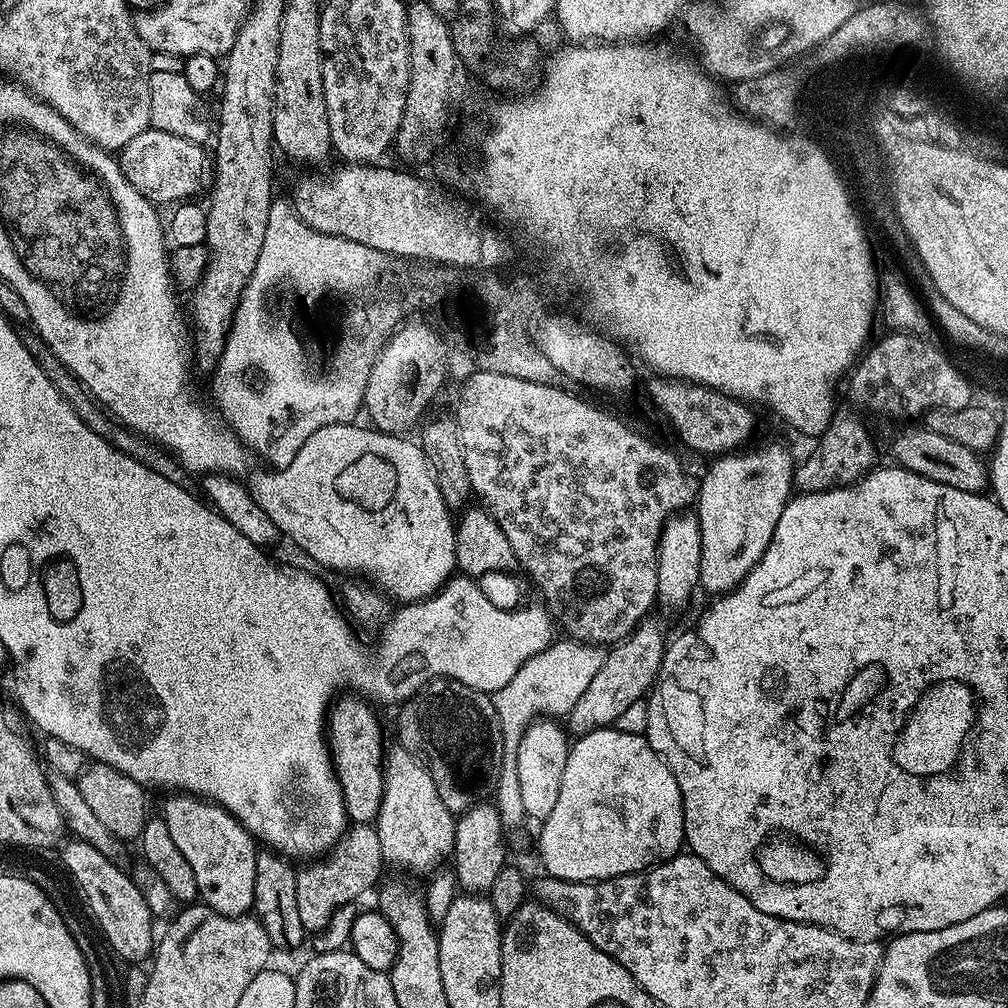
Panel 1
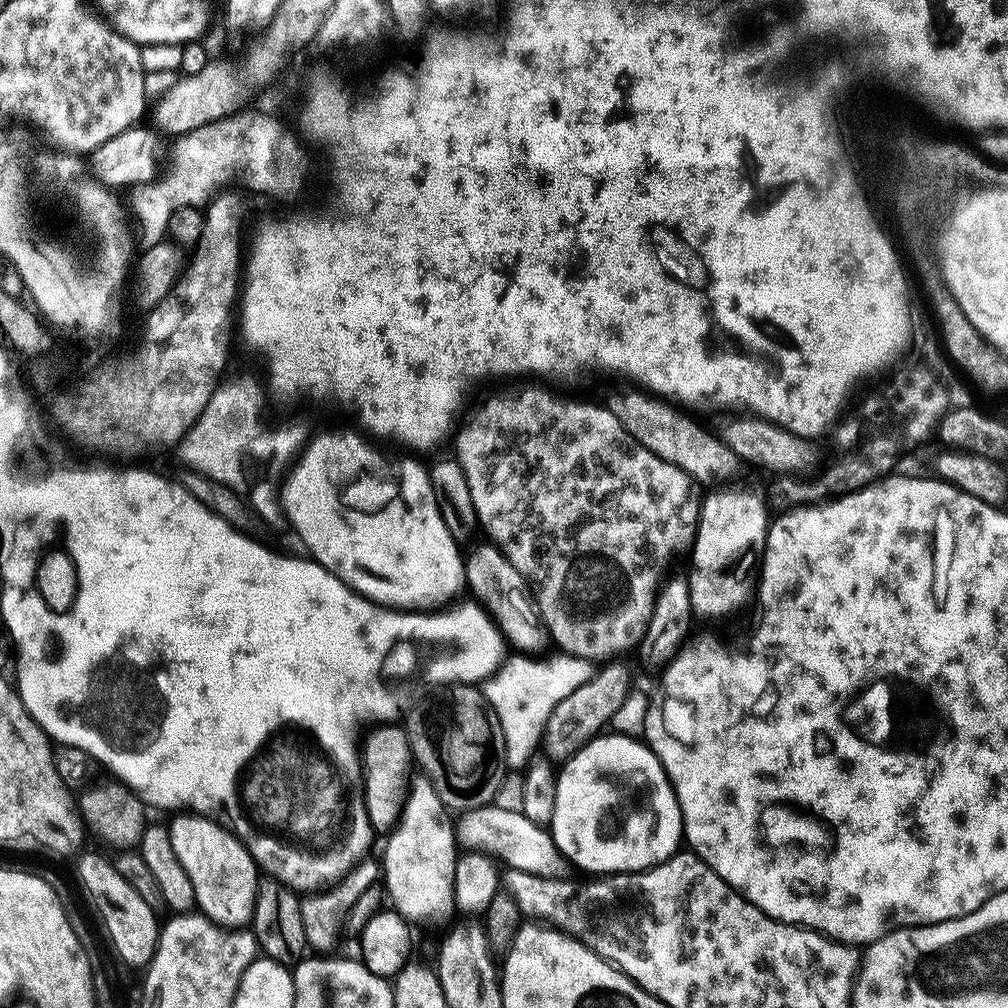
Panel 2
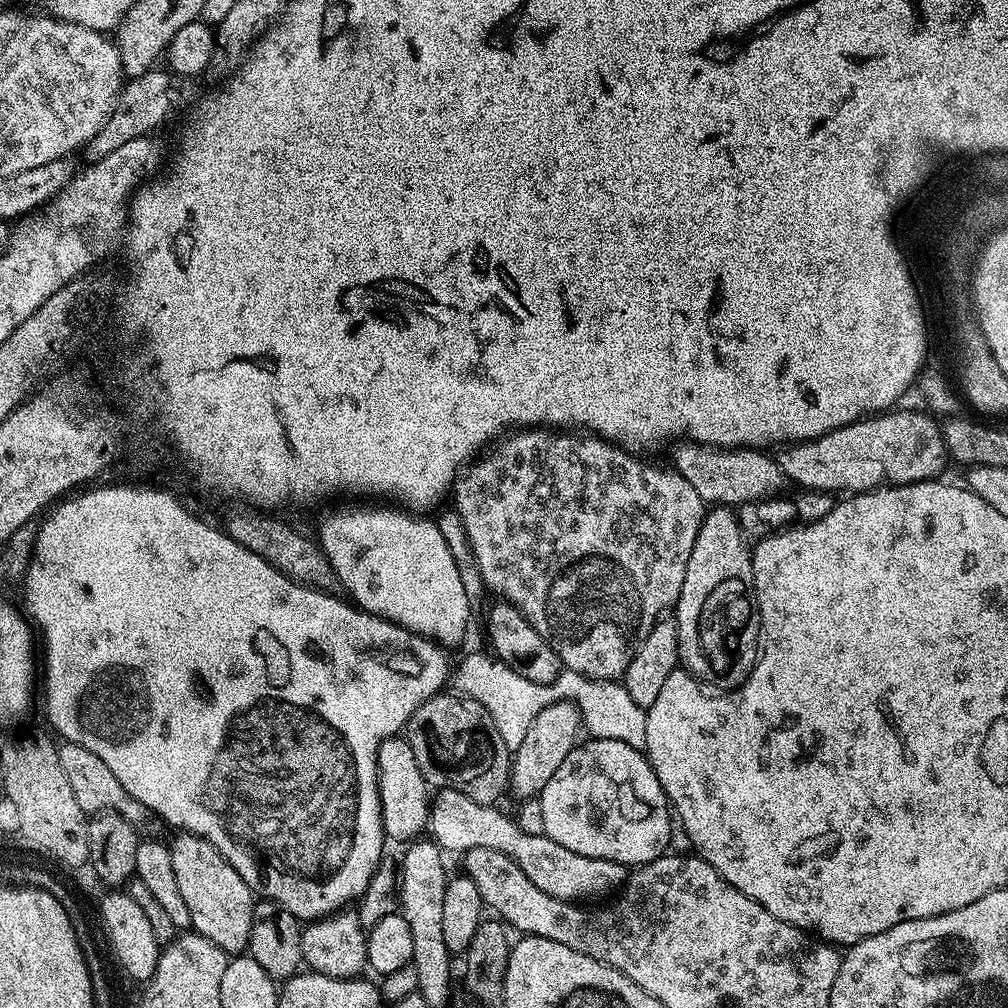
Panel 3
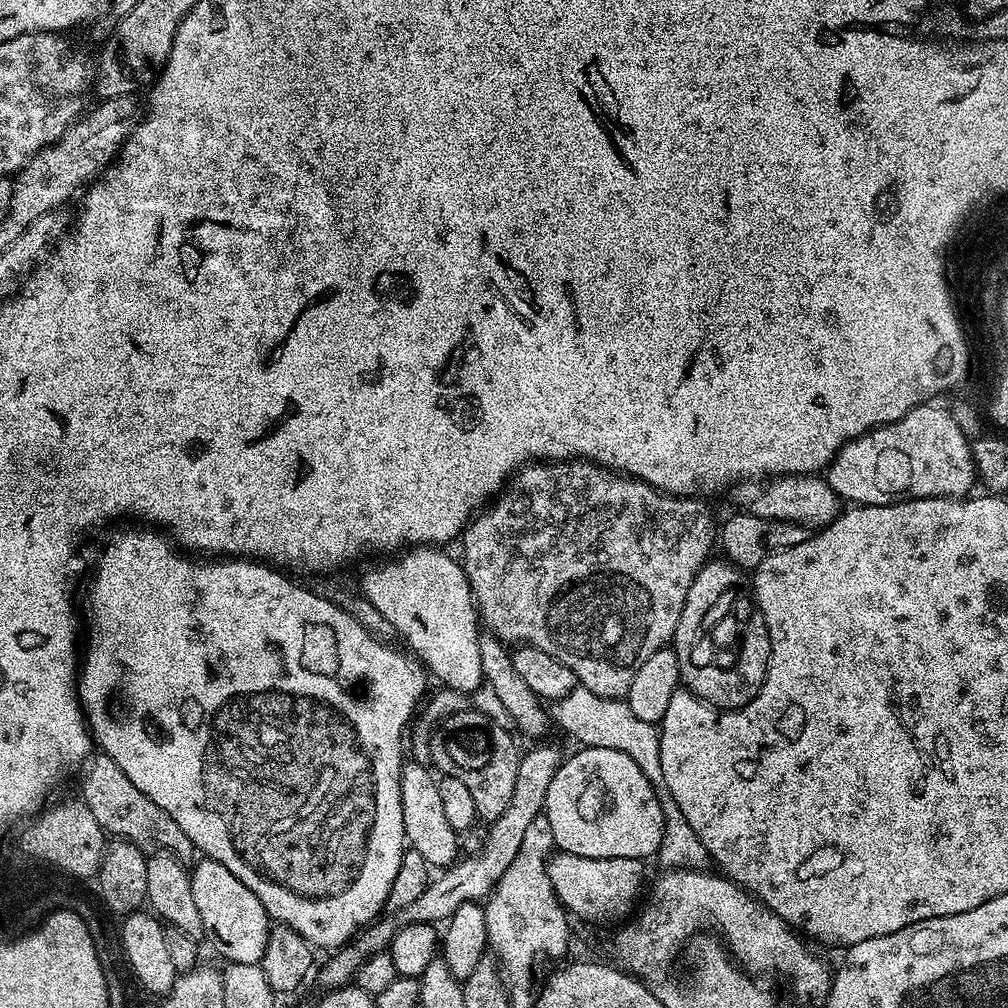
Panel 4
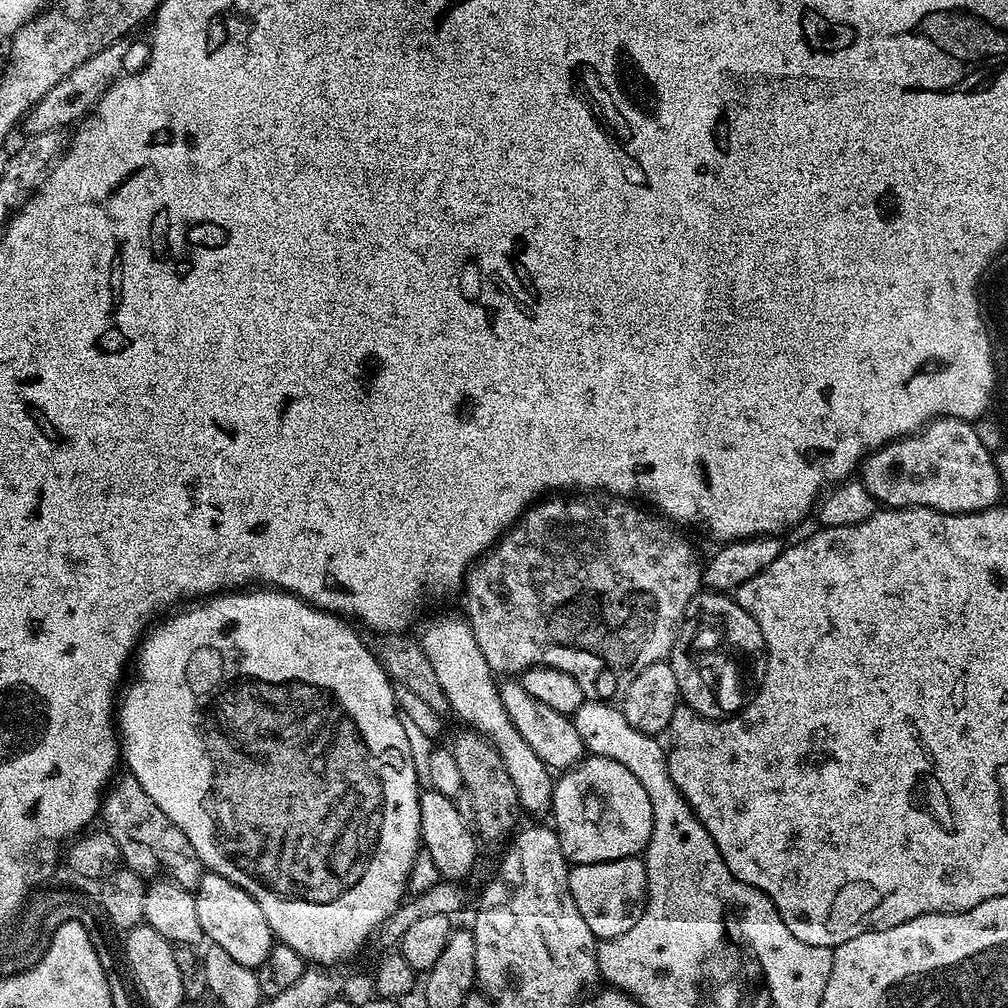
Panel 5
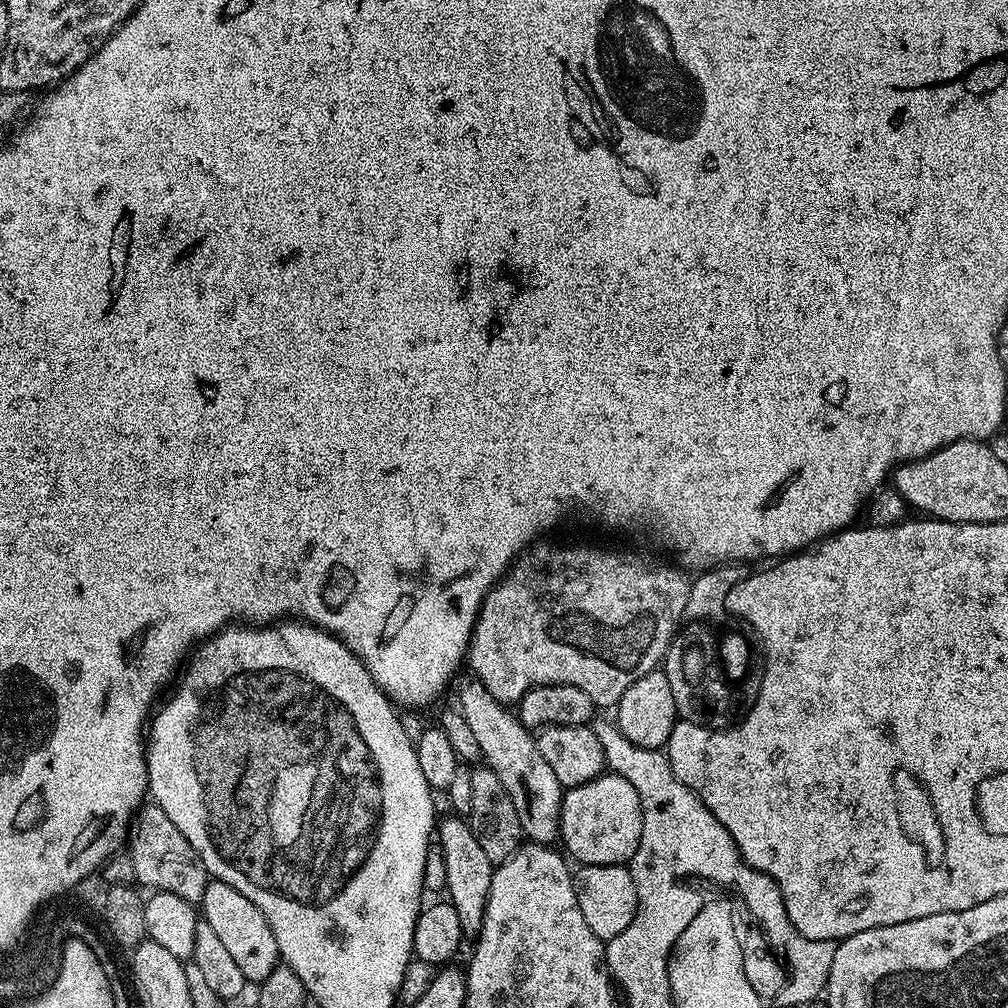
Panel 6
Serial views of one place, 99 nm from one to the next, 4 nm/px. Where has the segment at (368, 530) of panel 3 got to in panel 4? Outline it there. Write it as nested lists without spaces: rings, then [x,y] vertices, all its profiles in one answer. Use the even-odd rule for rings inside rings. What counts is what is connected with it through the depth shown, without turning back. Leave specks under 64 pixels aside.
[[[436,546],[409,547],[385,559],[385,564],[374,565],[364,576],[362,591],[443,687],[471,694],[484,684],[482,654],[478,654],[482,628],[463,563],[444,552]]]

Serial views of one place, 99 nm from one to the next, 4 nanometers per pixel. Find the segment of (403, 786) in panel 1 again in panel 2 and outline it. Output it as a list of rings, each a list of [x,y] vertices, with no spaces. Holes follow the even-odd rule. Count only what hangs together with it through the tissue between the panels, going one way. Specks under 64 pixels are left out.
[[[420,774],[411,781],[408,801],[400,821],[387,837],[382,859],[382,884],[391,907],[399,916],[416,924],[444,924],[456,912],[454,870],[458,845],[454,820],[438,798],[428,777]]]

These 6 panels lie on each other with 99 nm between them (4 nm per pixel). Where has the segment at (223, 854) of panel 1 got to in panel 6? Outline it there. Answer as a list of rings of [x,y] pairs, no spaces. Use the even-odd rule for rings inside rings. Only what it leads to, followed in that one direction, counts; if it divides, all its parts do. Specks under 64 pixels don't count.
[[[213,879],[206,886],[202,918],[213,928],[214,934],[218,934],[218,939],[226,946],[226,951],[234,957],[234,963],[238,965],[238,970],[242,970],[245,981],[259,982],[266,979],[270,970],[274,970],[277,964],[281,963],[278,942],[274,942],[274,934],[266,918],[262,918],[262,910],[258,910],[258,906],[254,906],[250,898],[238,894],[234,886]]]

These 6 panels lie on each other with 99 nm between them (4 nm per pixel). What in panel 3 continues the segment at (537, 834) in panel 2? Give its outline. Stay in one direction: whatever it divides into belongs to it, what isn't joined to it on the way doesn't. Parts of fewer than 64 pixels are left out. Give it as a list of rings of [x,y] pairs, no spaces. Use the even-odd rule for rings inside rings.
[[[444,786],[437,792],[440,793],[437,796],[435,793],[430,800],[430,836],[445,853],[463,854],[475,848],[496,850],[509,856],[513,865],[525,872],[538,890],[573,902],[596,902],[599,896],[608,896],[616,891],[619,893],[629,879],[630,872],[625,865],[602,858],[586,858],[582,854],[574,854],[574,850],[566,850],[566,846],[546,835],[532,836],[529,832],[523,832],[513,817],[511,820],[495,812],[495,807],[474,802],[474,798],[462,794],[457,788]]]

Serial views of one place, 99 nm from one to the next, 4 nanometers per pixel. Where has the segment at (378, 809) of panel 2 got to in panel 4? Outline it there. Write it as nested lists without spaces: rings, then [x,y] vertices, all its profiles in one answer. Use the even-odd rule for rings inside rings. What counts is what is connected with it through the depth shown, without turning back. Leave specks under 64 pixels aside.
[[[408,762],[400,769],[404,835],[410,847],[418,850],[418,854],[422,854],[422,858],[426,858],[429,866],[436,870],[443,870],[457,859],[456,840],[458,840],[458,833],[446,819],[442,798],[438,794],[440,781],[435,775],[432,777],[433,769],[428,768]]]

